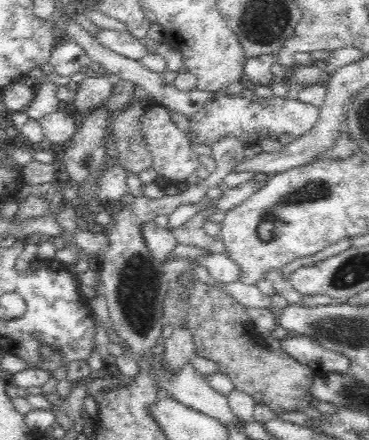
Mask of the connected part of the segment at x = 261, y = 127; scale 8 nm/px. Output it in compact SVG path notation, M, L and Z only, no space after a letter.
M214 95L195 115L189 118L190 130L188 133L189 141L197 143L197 145L208 145L212 147L213 143L217 143L221 137L235 137L245 138L249 133L258 133L261 138L266 135L281 136L283 133L288 133L291 138L297 138L304 133L307 133L316 123L320 116L320 108L314 105L309 105L299 101L298 99L283 99L272 96L271 98L260 98L257 101L248 99L242 96L226 96Z

